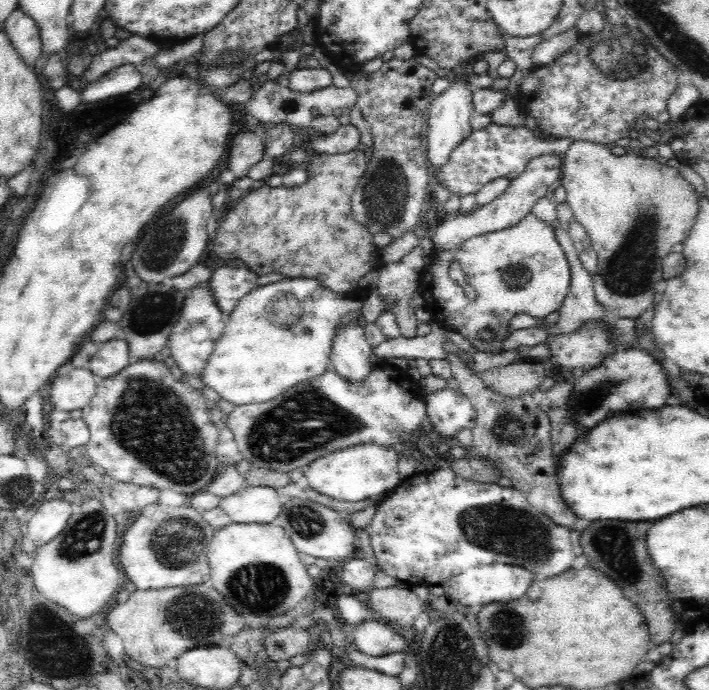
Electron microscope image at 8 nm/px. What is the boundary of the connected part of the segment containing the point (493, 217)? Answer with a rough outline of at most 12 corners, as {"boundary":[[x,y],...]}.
{"boundary":[[561,156],[533,158],[499,197],[443,218],[435,253],[512,228],[559,178]]}

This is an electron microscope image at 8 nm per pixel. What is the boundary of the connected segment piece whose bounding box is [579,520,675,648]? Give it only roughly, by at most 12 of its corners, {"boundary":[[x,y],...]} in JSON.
{"boundary":[[597,520],[584,565],[639,607],[651,648],[675,629],[669,592],[646,550],[650,522]]}

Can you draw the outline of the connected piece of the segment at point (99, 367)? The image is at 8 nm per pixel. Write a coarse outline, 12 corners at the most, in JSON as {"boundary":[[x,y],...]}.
{"boundary":[[122,337],[100,345],[89,362],[96,378],[110,378],[128,366]]}

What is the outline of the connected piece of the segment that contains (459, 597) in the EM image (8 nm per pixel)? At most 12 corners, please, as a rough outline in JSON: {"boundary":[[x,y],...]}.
{"boundary":[[494,563],[440,585],[451,602],[483,606],[518,600],[534,575]]}

